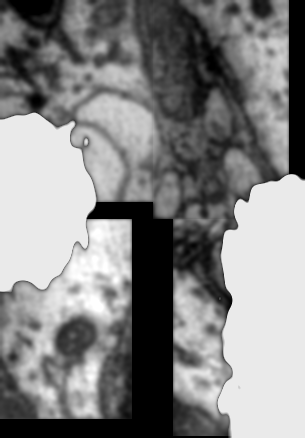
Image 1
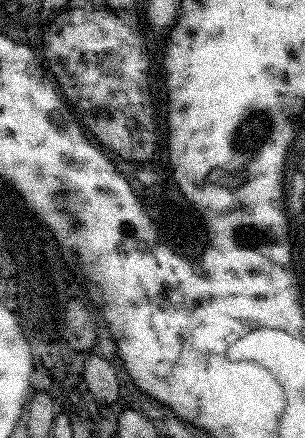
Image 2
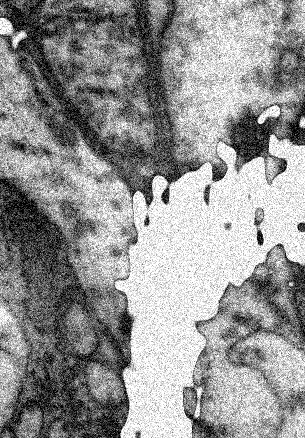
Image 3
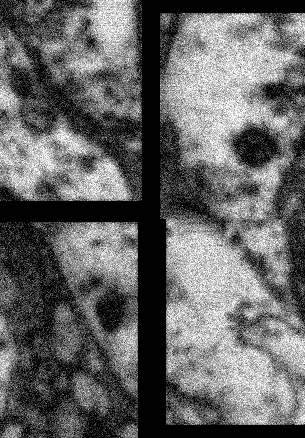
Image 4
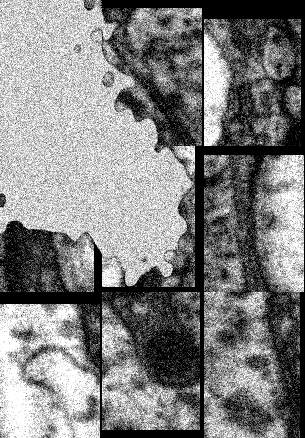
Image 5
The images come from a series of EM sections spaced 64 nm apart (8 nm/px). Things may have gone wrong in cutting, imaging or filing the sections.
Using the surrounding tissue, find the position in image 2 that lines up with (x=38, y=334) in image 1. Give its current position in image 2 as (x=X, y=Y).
(x=213, y=139)

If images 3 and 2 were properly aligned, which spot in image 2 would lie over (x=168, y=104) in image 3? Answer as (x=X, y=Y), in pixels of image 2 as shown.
(x=168, y=108)

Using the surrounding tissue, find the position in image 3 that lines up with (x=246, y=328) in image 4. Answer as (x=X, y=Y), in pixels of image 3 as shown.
(x=238, y=346)

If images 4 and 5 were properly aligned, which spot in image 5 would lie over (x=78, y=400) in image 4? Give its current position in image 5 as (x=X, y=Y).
(x=288, y=109)

